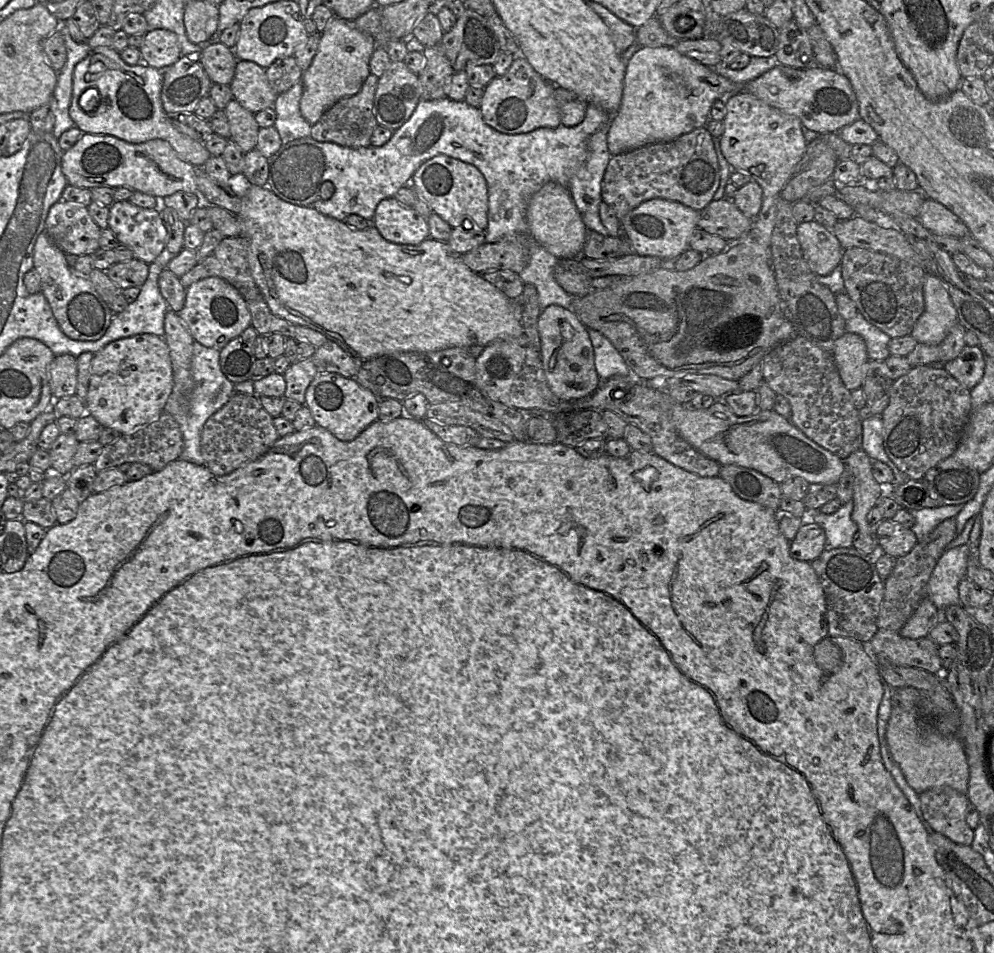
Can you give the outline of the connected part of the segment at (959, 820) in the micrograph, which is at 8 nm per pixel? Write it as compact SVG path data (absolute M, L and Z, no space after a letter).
M938 787L919 794L921 811L931 828L953 842L970 846L974 830L966 822L968 796L951 787Z

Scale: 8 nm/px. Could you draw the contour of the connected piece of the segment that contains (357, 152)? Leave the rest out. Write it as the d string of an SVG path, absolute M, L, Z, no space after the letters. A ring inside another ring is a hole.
M302 81L277 96L274 103L277 129L282 146L268 158L269 175L267 187L280 199L303 207L313 207L318 212L345 221L348 216L357 214L372 222L378 204L392 198L398 190L410 185L413 175L427 160L444 154L461 160L478 168L484 175L488 186L488 226L485 231L486 243L495 243L505 236L524 239L528 248L530 261L519 273L524 284L534 285L538 293L541 309L556 304L571 311L573 297L557 283L554 268L558 258L548 252L530 234L526 219L527 208L532 196L546 183L557 182L568 188L569 179L584 163L588 156L588 140L592 134L601 129L611 119L611 115L597 106L588 105L584 120L574 126L560 125L556 128L538 128L528 133L505 134L486 124L479 108L463 101L449 98L439 100L420 100L411 118L396 130L391 139L381 147L351 148L331 142L318 142L310 137L312 126L300 111L300 101L304 91ZM331 181L335 186L334 195L328 200L321 200L320 191L324 182Z

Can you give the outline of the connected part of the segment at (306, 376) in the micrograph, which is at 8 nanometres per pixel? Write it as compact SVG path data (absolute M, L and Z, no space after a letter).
M312 359L291 364L283 374L286 381L284 397L305 405L306 390L317 374L318 370Z

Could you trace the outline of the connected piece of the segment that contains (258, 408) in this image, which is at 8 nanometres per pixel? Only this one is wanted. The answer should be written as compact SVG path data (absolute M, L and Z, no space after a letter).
M234 393L204 425L201 450L205 466L215 475L230 474L263 456L279 438L274 418L264 409L258 396Z

